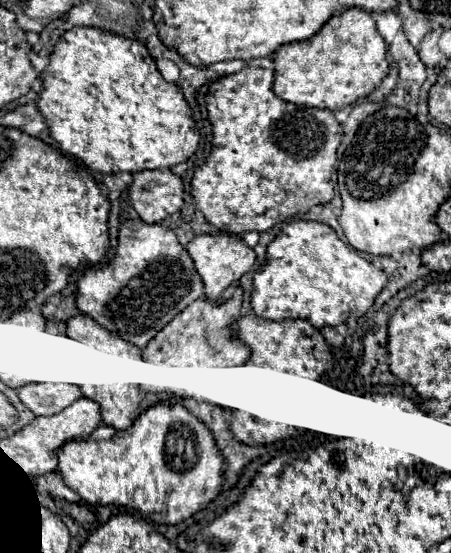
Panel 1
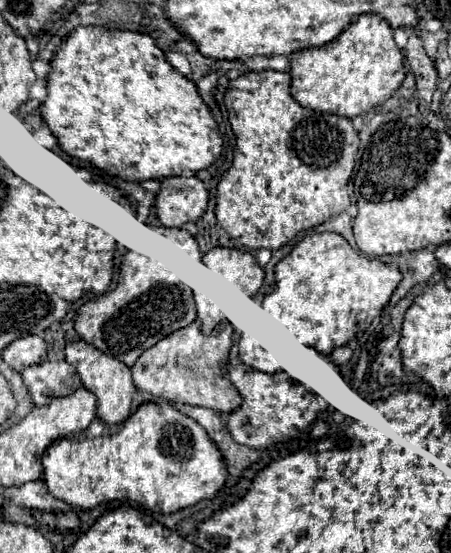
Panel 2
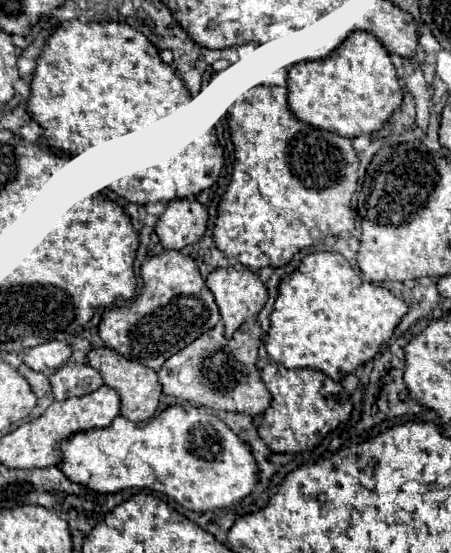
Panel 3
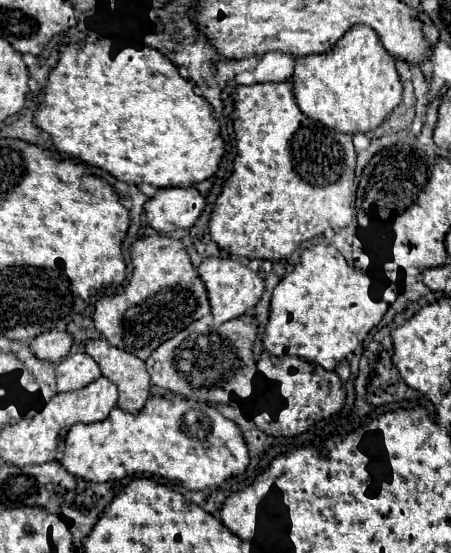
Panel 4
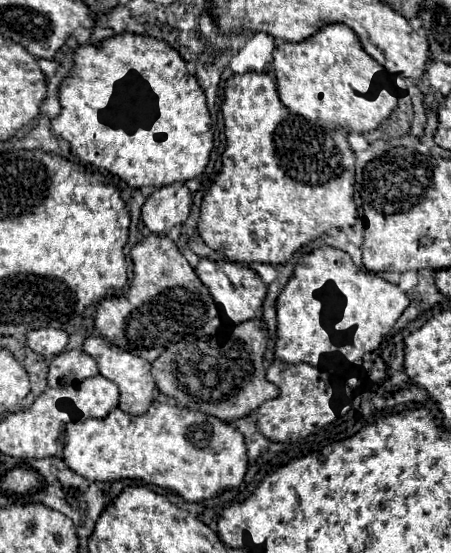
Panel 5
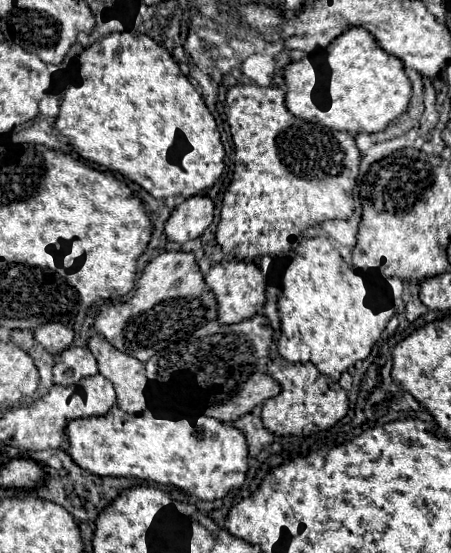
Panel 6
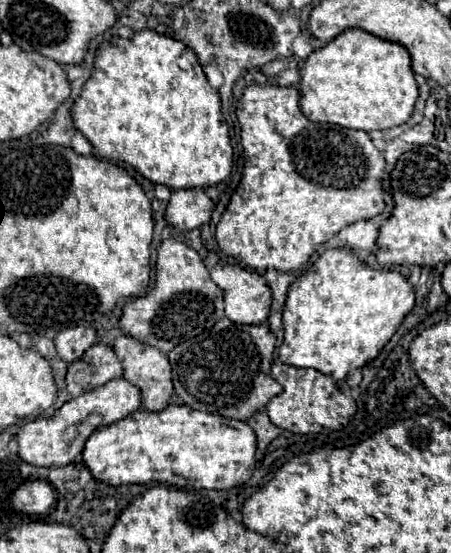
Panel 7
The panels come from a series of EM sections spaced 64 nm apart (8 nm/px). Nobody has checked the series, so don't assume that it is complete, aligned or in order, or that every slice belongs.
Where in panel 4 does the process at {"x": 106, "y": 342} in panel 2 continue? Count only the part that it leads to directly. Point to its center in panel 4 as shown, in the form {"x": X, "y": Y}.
{"x": 164, "y": 296}

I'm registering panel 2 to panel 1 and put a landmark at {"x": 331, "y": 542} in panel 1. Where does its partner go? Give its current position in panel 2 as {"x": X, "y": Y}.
{"x": 336, "y": 524}

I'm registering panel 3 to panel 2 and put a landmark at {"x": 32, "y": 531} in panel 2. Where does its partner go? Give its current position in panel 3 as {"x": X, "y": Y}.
{"x": 46, "y": 512}

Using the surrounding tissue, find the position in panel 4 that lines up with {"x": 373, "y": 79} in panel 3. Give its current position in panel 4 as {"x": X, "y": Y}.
{"x": 371, "y": 73}

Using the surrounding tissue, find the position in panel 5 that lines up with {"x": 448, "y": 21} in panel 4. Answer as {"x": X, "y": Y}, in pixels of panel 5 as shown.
{"x": 435, "y": 33}

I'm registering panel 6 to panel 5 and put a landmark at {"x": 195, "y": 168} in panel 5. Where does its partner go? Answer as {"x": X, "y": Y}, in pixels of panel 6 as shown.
{"x": 210, "y": 174}

